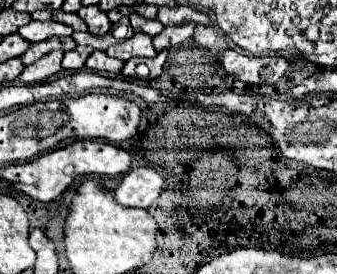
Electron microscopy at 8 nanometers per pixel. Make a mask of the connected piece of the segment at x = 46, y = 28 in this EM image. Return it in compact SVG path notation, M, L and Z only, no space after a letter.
M31 21L29 25L23 25L17 33L23 39L27 39L29 43L39 43L49 37L69 37L73 33L73 29L69 29L69 25L63 25L57 21Z

